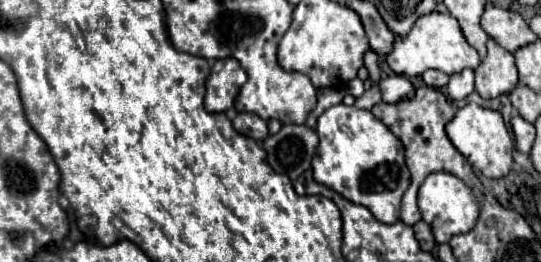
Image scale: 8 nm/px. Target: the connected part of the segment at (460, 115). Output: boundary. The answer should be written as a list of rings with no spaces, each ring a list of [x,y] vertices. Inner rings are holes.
[[[465,104],[455,112],[455,118],[447,124],[447,136],[453,146],[469,160],[469,164],[487,178],[503,178],[511,172],[513,166],[513,140],[503,124],[499,112],[481,108],[477,104]]]

